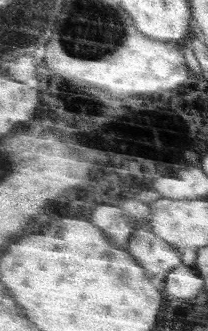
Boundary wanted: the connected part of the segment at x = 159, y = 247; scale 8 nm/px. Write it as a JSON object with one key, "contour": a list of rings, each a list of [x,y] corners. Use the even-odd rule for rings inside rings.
{"contour":[[[149,225],[133,233],[128,250],[151,275],[167,276],[174,268],[183,265],[181,249],[159,236]]]}

